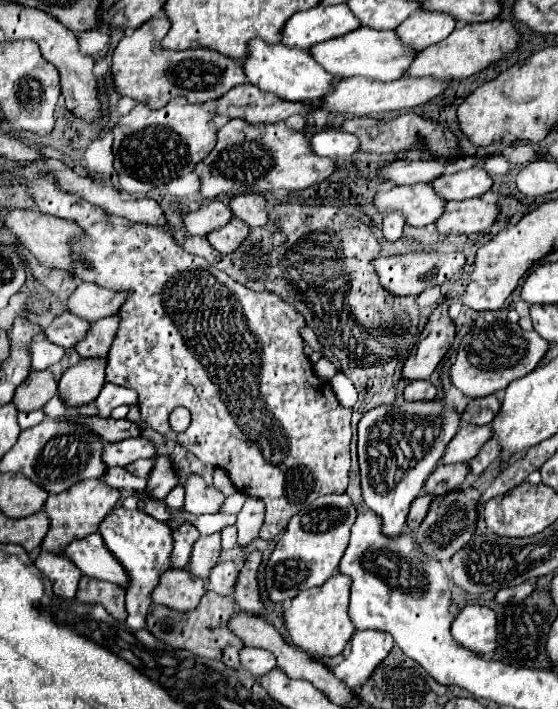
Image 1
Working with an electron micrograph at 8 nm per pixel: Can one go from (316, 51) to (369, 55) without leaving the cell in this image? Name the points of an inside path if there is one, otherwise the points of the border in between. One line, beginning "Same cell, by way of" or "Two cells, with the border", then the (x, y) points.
Same cell, by way of (359, 45)

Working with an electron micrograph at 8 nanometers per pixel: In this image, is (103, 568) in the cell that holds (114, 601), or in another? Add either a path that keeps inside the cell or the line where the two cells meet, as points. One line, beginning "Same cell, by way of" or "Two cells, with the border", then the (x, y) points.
Two cells, with the border (82, 576), (88, 576), (89, 578), (96, 578), (97, 580), (104, 580), (113, 584), (118, 584), (124, 591), (126, 591)

